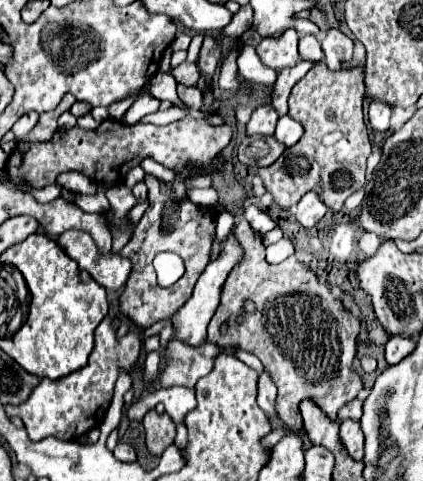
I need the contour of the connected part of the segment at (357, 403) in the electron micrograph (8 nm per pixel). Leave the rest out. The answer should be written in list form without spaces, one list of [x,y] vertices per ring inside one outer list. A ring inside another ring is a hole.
[[[357,397],[353,401],[349,401],[347,405],[343,405],[343,409],[339,409],[339,419],[341,421],[345,421],[345,419],[359,421],[361,415],[363,415],[363,401],[357,399]]]

